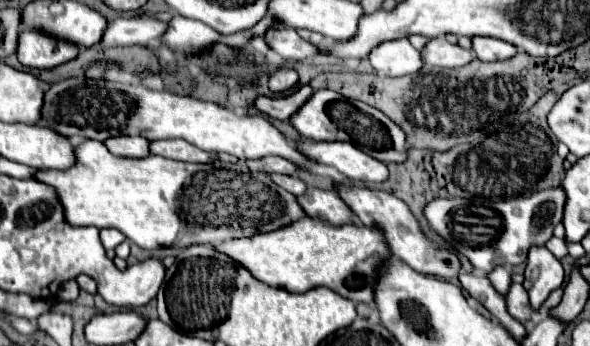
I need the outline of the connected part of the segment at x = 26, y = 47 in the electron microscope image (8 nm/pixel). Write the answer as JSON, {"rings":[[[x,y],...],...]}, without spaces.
{"rings":[[[36,28],[20,32],[18,60],[30,68],[54,68],[78,56],[78,44],[54,38]]]}

